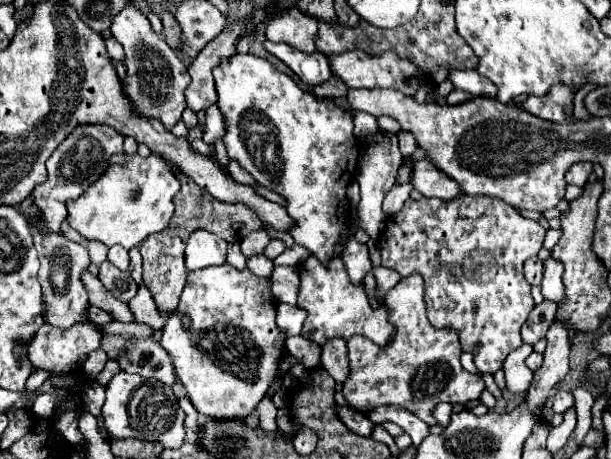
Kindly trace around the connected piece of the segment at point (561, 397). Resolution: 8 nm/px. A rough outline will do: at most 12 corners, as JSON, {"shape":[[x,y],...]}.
{"shape":[[558,391],[552,403],[554,413],[574,407],[574,397],[568,391]]}

